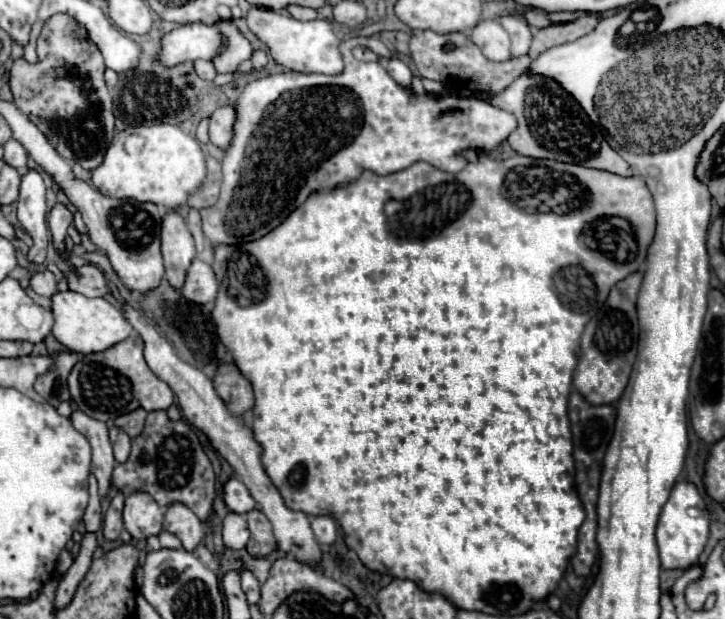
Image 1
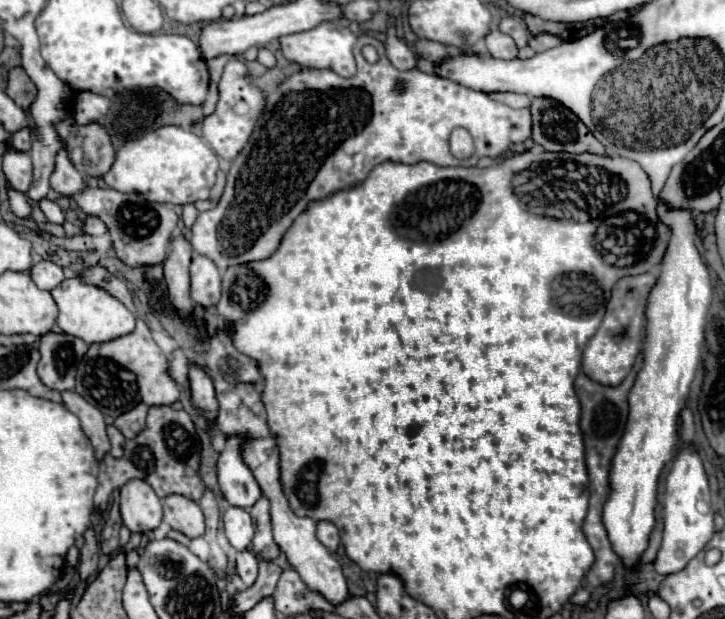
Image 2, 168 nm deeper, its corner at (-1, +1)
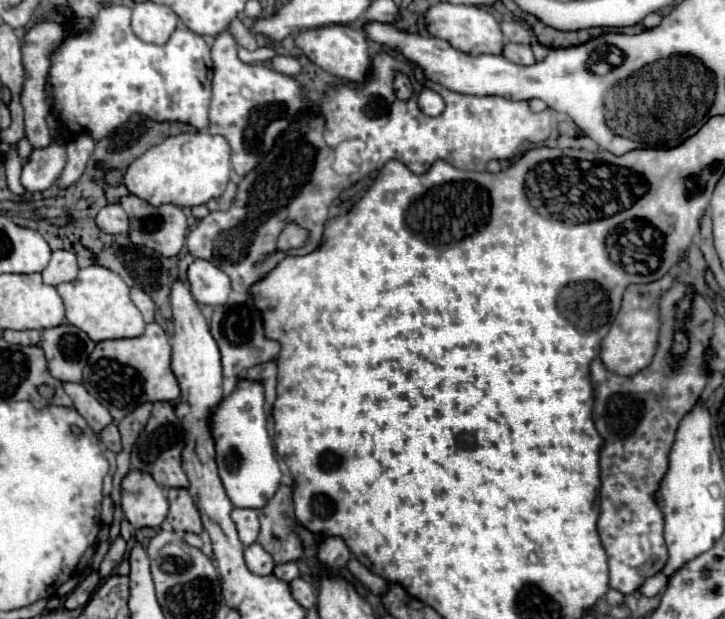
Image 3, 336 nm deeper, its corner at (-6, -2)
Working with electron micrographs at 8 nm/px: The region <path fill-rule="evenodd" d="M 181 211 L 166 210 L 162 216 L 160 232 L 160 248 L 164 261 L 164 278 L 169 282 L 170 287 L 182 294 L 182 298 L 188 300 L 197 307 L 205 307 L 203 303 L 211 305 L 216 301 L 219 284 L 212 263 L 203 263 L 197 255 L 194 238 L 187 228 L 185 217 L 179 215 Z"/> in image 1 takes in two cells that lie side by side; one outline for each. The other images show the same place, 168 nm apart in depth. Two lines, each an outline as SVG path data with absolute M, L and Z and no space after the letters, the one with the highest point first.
M166 210L162 216L160 248L164 261L164 278L175 291L182 291L187 270L198 256L194 238L181 211Z
M197 256L189 266L180 294L182 298L196 304L197 307L205 307L203 303L211 305L216 301L219 284L213 272L212 263L208 262L207 265L200 259L201 257Z

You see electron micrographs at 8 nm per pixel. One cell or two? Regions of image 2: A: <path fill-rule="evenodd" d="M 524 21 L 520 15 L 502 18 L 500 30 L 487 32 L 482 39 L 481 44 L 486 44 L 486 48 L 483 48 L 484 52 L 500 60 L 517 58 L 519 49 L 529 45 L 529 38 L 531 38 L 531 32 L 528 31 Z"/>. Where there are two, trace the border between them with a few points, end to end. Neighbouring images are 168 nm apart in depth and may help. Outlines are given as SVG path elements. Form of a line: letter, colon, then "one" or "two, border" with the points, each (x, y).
A: two, border (500, 30), (506, 33), (519, 48)

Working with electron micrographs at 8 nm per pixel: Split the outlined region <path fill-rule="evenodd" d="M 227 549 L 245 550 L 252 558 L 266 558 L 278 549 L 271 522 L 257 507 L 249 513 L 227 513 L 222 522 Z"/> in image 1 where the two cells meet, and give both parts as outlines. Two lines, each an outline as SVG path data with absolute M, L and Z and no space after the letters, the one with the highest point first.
M258 507L246 513L246 520L251 538L244 550L252 558L266 558L272 551L278 549L271 522Z
M229 512L222 523L224 546L227 549L244 550L251 538L246 514Z

